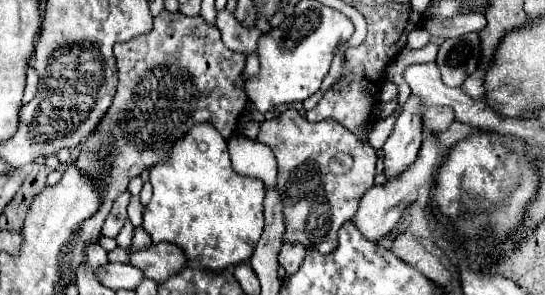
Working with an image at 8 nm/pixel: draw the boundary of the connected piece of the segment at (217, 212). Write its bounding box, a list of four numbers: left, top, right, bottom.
[144,121,264,269]

